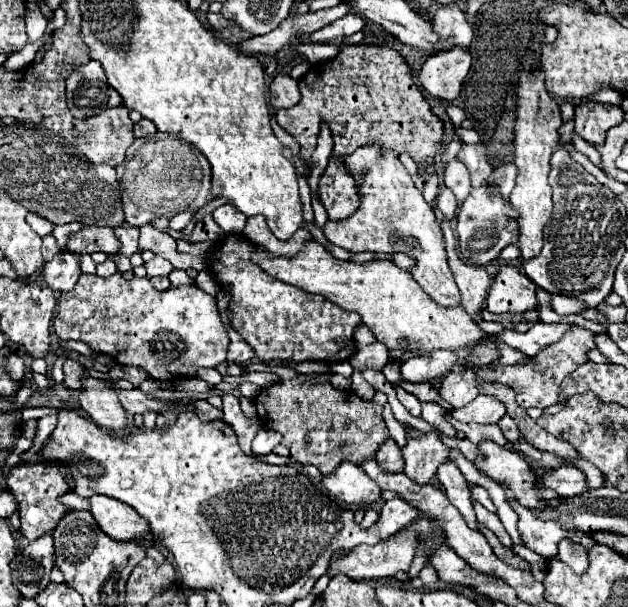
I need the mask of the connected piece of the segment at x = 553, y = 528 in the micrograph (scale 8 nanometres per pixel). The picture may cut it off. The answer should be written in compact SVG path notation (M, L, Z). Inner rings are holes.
M503 487L506 494L506 499L510 506L514 509L516 514L520 516L518 520L518 532L524 540L524 544L534 550L536 554L544 556L544 558L550 558L550 556L556 556L558 554L558 542L562 538L568 538L572 542L578 542L586 548L594 546L594 540L588 538L588 534L582 534L582 532L572 532L572 530L566 530L560 522L554 522L554 520L538 520L532 512L527 508L522 508L516 502L513 492L507 487Z

